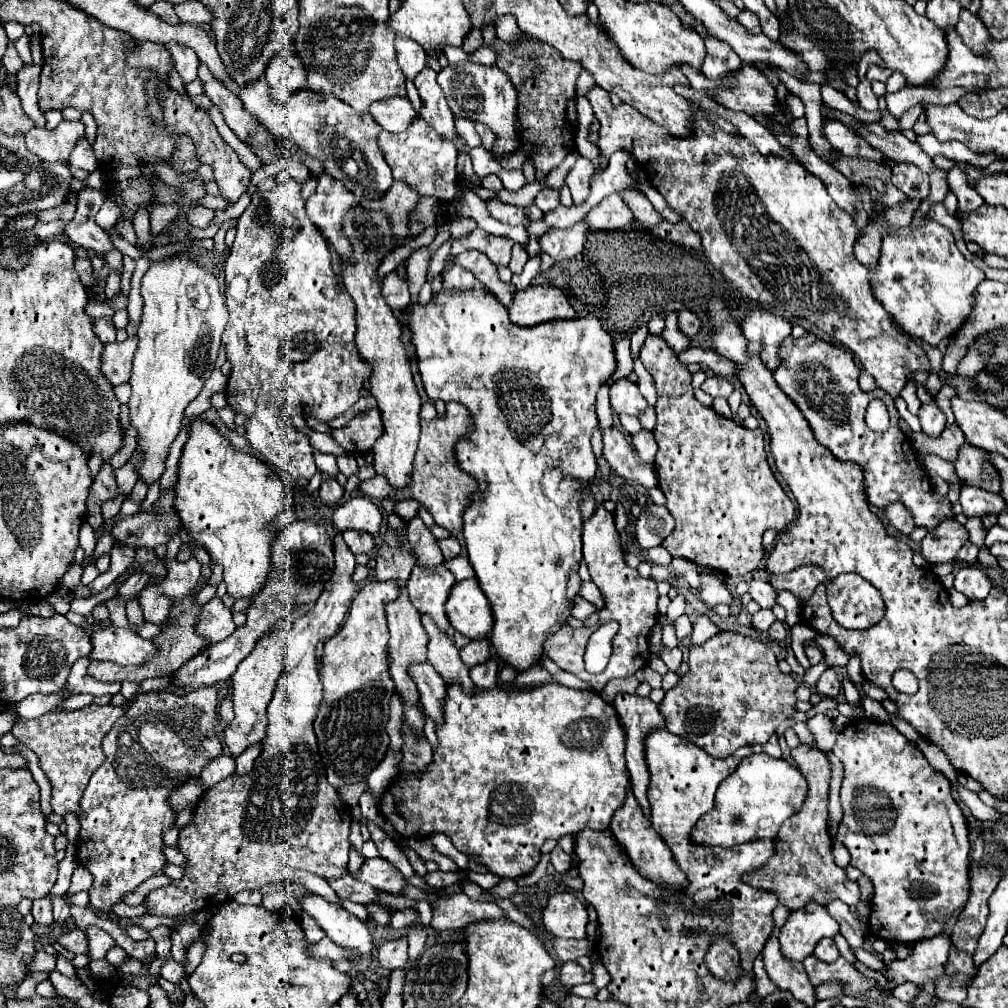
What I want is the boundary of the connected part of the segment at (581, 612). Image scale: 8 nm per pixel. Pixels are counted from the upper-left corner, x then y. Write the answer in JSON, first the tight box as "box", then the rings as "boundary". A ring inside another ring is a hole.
{"box":[572,596,596,620],"boundary":[[[582,596],[576,598],[576,606],[572,608],[572,616],[574,618],[580,618],[580,620],[586,620],[592,612],[596,612],[596,606],[592,602],[586,602]]]}

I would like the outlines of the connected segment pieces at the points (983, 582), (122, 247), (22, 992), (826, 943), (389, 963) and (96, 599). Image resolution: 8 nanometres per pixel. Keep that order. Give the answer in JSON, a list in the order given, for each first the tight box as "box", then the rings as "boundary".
[{"box":[954,566,992,600],"boundary":[[[964,566],[956,572],[954,588],[968,596],[970,600],[982,600],[992,590],[992,582],[988,574],[978,566]]]},{"box":[108,230,142,260],"boundary":[[[108,230],[108,235],[112,238],[112,242],[114,247],[118,249],[122,254],[130,256],[133,260],[139,258],[142,254],[135,247],[135,245],[130,244],[123,238],[120,238],[116,232],[116,230]]]},{"box":[16,972,48,1000],"boundary":[[[34,972],[32,976],[24,978],[24,982],[16,988],[16,1000],[18,1000],[18,998],[20,998],[20,1000],[32,998],[32,996],[36,994],[36,984],[38,984],[40,980],[44,980],[44,978],[48,978],[48,972]]]},{"box":[814,938,840,962],"boundary":[[[822,938],[814,948],[814,956],[824,960],[824,962],[832,962],[832,960],[836,960],[840,956],[840,952],[838,952],[832,938]]]},{"box":[386,936,408,970],"boundary":[[[406,936],[386,942],[386,970],[404,968],[408,962],[408,940]]]},{"box":[70,584,119,616],"boundary":[[[111,584],[106,590],[103,590],[96,596],[84,599],[74,598],[70,603],[70,610],[82,616],[87,616],[92,613],[92,610],[96,605],[114,597],[117,594],[118,588],[119,585]]]}]

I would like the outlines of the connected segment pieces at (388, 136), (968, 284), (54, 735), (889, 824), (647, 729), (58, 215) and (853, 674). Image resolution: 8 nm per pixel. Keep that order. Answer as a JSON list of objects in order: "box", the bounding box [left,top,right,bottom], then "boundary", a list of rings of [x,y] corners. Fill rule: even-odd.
[{"box":[378,116,456,202],"boundary":[[[416,116],[404,132],[392,134],[382,130],[378,144],[386,156],[388,166],[392,168],[394,178],[404,178],[410,186],[416,186],[422,196],[436,196],[442,202],[454,198],[456,192],[456,148],[450,142],[444,142],[428,122]]]},{"box":[868,220,986,346],"boundary":[[[930,220],[930,222],[920,222],[916,230],[902,228],[896,234],[884,232],[878,270],[870,274],[868,280],[872,292],[876,294],[876,300],[880,300],[884,310],[902,326],[906,334],[920,336],[928,344],[936,346],[944,336],[952,336],[964,324],[964,318],[968,318],[972,308],[972,294],[976,292],[976,286],[984,278],[986,278],[984,272],[978,266],[974,266],[974,262],[966,260],[962,252],[956,248],[952,232],[942,224]]]},{"box":[12,704,124,818],"boundary":[[[90,704],[80,710],[60,710],[60,712],[48,712],[40,718],[26,720],[18,718],[16,724],[12,726],[14,738],[36,752],[40,760],[40,768],[48,776],[52,784],[52,810],[60,816],[72,812],[76,818],[82,816],[80,808],[80,798],[86,790],[86,784],[92,776],[92,772],[104,762],[104,750],[102,750],[102,740],[110,732],[112,724],[118,720],[118,716],[124,714],[124,708],[120,706],[100,706],[100,704]]]},{"box":[832,720,970,942],"boundary":[[[852,720],[838,734],[832,752],[844,764],[844,782],[840,790],[844,818],[834,840],[846,846],[850,864],[874,884],[870,912],[872,934],[888,942],[916,942],[940,934],[948,920],[960,912],[968,900],[970,864],[970,826],[952,796],[948,778],[936,772],[924,754],[894,726],[876,720]]]},{"box":[614,694,664,820],"boundary":[[[618,694],[616,700],[614,700],[614,708],[620,716],[620,722],[626,728],[626,764],[628,764],[628,772],[630,772],[632,792],[634,792],[634,796],[636,796],[642,812],[644,812],[644,818],[650,820],[650,804],[648,804],[648,798],[646,798],[648,784],[650,784],[650,772],[648,772],[648,764],[646,764],[646,758],[644,758],[644,740],[650,732],[664,728],[664,718],[662,718],[658,706],[650,698],[644,698],[644,696],[638,696],[638,694]]]},{"box":[40,196,76,222],"boundary":[[[70,196],[62,206],[50,208],[50,210],[42,210],[40,212],[40,220],[44,220],[44,222],[66,220],[66,222],[70,222],[74,218],[74,210],[76,210],[76,202],[74,202],[74,196]]]},{"box":[846,654,864,684],"boundary":[[[850,654],[850,660],[848,660],[846,668],[849,679],[856,684],[862,684],[864,678],[860,676],[860,656],[858,654]]]}]

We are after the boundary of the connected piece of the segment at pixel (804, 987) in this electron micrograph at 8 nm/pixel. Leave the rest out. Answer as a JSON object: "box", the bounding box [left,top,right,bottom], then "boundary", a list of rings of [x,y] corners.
{"box":[762,938,814,1006],"boundary":[[[768,938],[762,948],[762,962],[768,978],[782,990],[792,992],[794,998],[800,998],[802,1002],[808,1002],[808,1006],[814,1006],[814,986],[808,982],[808,976],[804,972],[802,962],[794,962],[784,958],[780,950],[778,938]]]}

